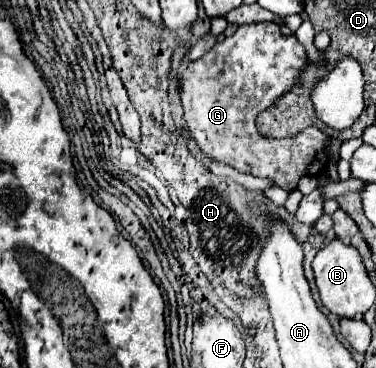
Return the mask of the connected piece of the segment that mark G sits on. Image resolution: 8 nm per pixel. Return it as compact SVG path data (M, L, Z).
M273 22L239 26L233 36L219 40L205 56L201 56L195 62L189 62L181 74L181 80L185 82L185 84L181 84L181 102L183 102L185 118L191 118L191 132L193 132L193 138L199 140L201 150L207 152L209 158L225 162L239 172L267 178L287 192L297 188L297 182L301 176L321 174L329 160L327 158L329 136L323 134L319 128L307 128L307 130L299 132L297 136L283 138L283 140L273 140L273 138L261 136L255 128L257 114L267 110L269 106L273 106L275 98L281 98L283 94L287 94L287 90L293 90L293 86L299 84L301 74L307 68L307 64L309 64L307 52L297 42L297 38L283 36L279 26Z

